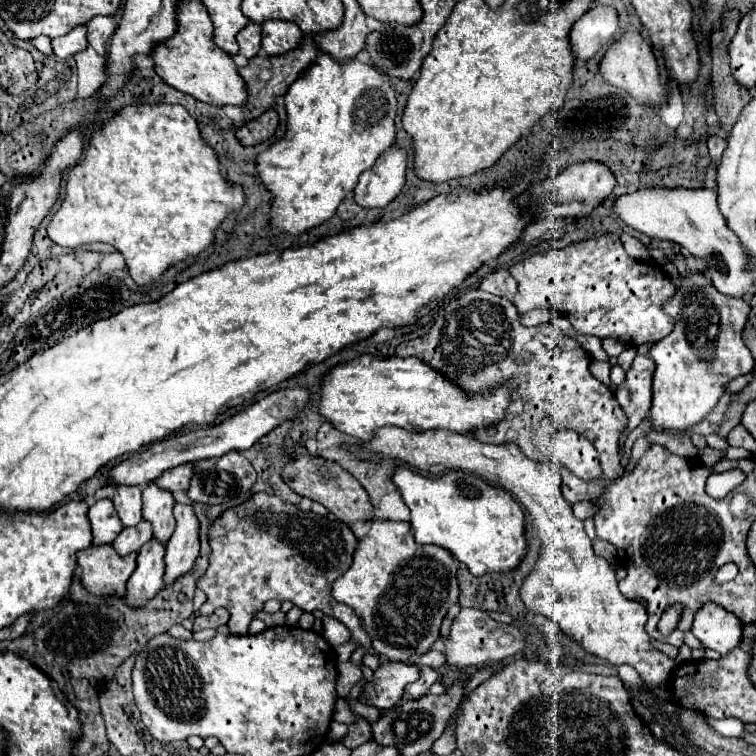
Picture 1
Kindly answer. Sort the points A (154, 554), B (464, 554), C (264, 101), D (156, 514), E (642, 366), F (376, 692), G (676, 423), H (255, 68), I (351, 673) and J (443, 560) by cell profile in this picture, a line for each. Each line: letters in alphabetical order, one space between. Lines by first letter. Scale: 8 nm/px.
A
B
C H
D
E
F
G
I
J

